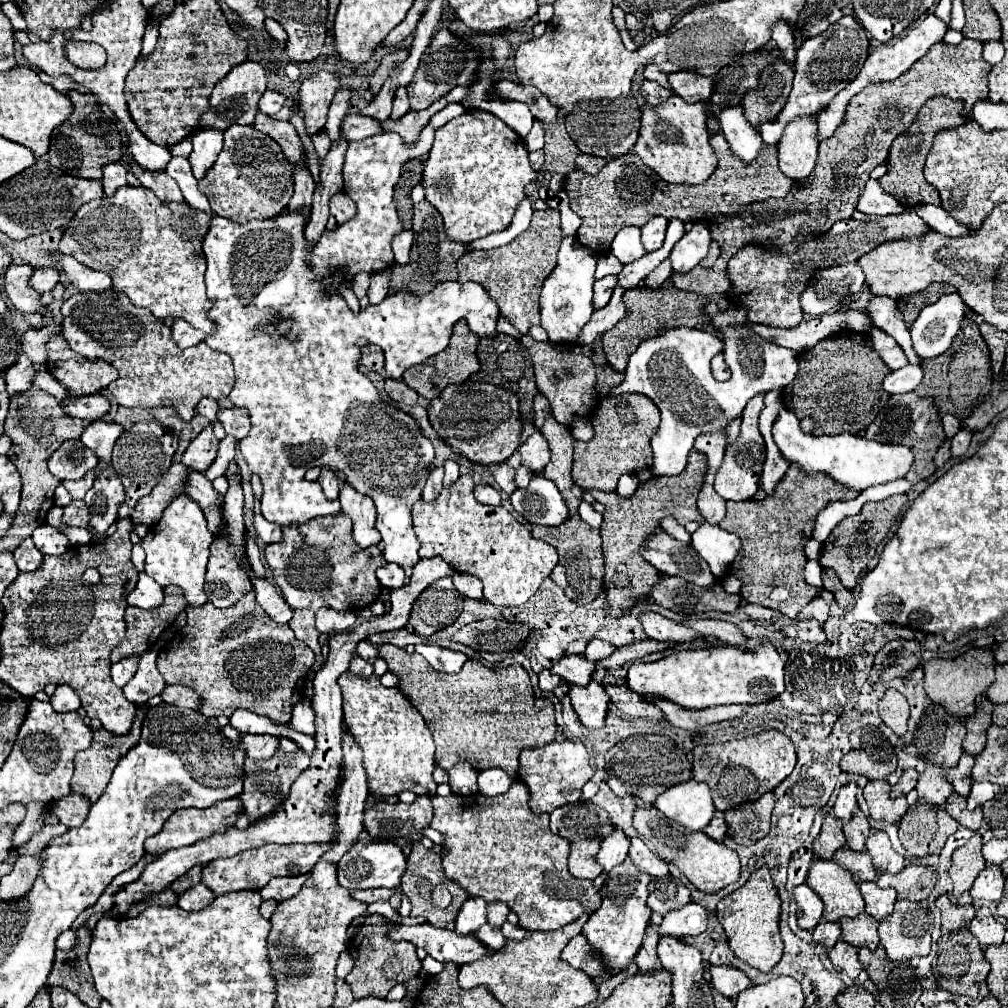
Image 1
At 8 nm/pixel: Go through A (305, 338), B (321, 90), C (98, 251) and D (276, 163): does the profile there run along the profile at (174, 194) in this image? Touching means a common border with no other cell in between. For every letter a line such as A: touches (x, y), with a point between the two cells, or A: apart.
A: touches (176, 182)
B: apart
C: touches (160, 198)
D: apart

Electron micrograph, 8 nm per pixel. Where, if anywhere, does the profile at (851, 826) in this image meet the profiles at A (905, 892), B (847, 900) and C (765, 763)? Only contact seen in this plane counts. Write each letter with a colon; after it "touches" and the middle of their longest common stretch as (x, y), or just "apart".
A: apart
B: apart
C: apart

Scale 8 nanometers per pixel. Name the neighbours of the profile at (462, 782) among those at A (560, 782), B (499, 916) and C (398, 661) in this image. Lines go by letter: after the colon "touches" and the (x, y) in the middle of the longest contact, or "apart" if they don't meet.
A: apart
B: apart
C: touches (466, 762)

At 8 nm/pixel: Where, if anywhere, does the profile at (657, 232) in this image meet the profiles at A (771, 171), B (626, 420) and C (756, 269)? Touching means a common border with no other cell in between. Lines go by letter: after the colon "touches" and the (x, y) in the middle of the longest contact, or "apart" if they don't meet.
A: touches (654, 217)
B: apart
C: apart

